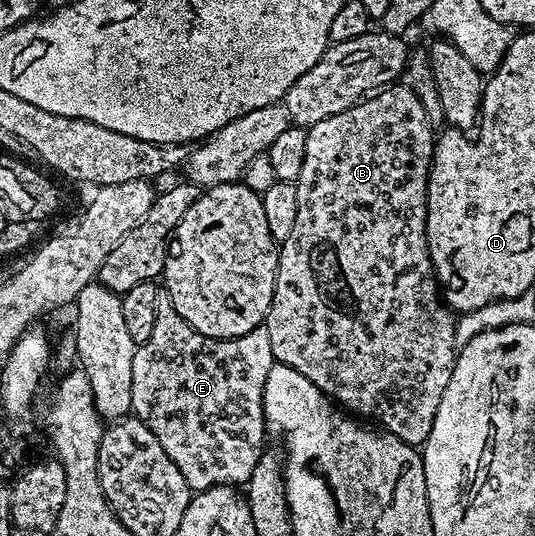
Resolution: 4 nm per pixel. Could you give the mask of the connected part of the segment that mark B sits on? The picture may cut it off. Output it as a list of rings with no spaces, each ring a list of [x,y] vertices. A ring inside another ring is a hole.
[[[404,86],[382,88],[360,103],[344,109],[342,113],[324,118],[308,129],[307,154],[303,158],[303,170],[295,182],[299,194],[299,215],[295,218],[291,234],[287,234],[279,248],[275,290],[263,325],[267,330],[267,338],[271,338],[271,354],[276,363],[299,370],[303,378],[319,386],[319,390],[336,401],[342,409],[358,417],[370,416],[378,420],[382,424],[378,425],[388,435],[397,436],[403,443],[414,446],[424,445],[425,439],[431,434],[431,426],[435,426],[435,414],[439,414],[439,402],[443,402],[447,382],[451,382],[453,361],[457,359],[459,351],[459,345],[455,342],[457,321],[442,293],[437,293],[439,281],[435,275],[433,259],[429,256],[427,202],[434,143],[435,128],[423,110],[423,102],[419,102],[413,91]]]

